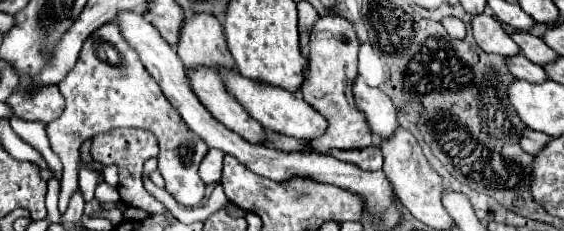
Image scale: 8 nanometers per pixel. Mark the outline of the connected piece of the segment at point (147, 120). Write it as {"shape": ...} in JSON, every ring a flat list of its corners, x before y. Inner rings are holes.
{"shape":[[115,23,103,25,87,37,77,65,59,85,59,91,65,97,65,111,59,119,47,125,47,135,53,151,63,163,63,181,59,195,61,213,65,213,71,193,77,189,79,169,103,169,96,161,91,164,81,159,81,145,87,139,93,139,95,135,115,127,139,127,151,131,159,141,159,171,167,183,165,189,175,197,177,203,185,207,195,207,201,203,205,195,205,183,199,179,197,169,209,147,185,125,181,115,171,107,145,65,141,65,137,51,125,45,125,39,121,37,121,31]]}

